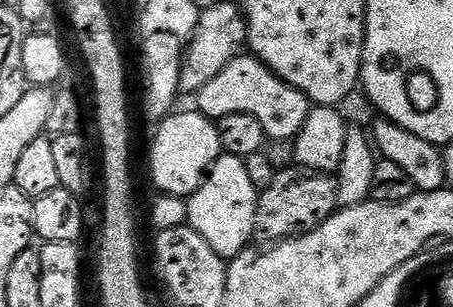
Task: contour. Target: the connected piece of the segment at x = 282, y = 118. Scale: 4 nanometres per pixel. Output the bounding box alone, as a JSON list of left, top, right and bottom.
[197,53,313,140]

